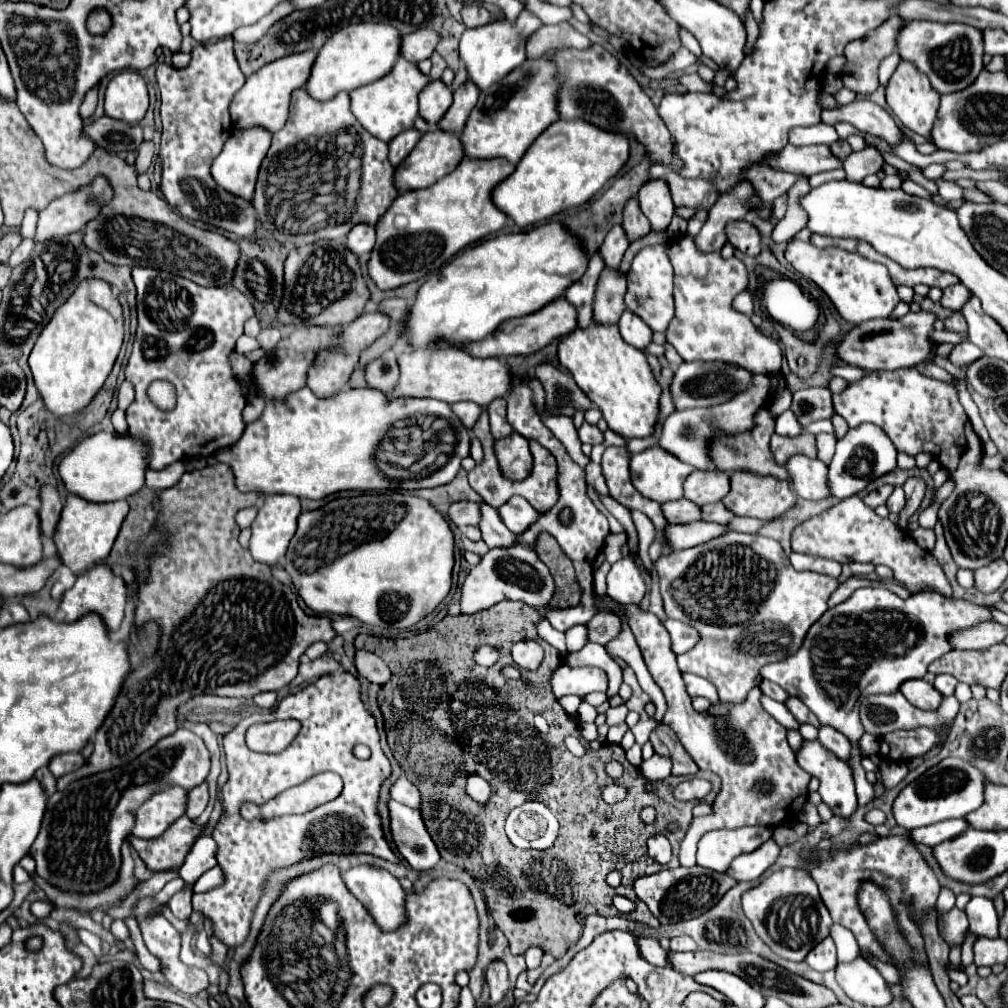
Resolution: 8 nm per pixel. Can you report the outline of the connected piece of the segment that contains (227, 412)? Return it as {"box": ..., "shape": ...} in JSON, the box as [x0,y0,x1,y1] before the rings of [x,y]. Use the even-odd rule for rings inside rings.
{"box":[126,267,254,471],"shape":[[[134,267],[132,279],[136,285],[136,311],[138,311],[138,329],[132,345],[132,355],[126,367],[126,379],[136,387],[136,399],[126,409],[128,433],[140,439],[146,439],[152,447],[150,453],[150,469],[160,471],[176,461],[188,457],[210,457],[216,449],[224,449],[240,439],[244,431],[242,409],[246,405],[246,397],[242,395],[240,383],[232,373],[230,353],[234,351],[236,339],[242,335],[244,321],[254,315],[254,307],[246,295],[242,295],[236,287],[200,287],[184,277],[156,271],[148,267]],[[162,379],[170,381],[176,387],[178,403],[172,411],[160,411],[148,397],[148,387],[152,381]]]}

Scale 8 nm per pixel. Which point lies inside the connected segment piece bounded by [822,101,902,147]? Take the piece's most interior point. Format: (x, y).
(867, 116)

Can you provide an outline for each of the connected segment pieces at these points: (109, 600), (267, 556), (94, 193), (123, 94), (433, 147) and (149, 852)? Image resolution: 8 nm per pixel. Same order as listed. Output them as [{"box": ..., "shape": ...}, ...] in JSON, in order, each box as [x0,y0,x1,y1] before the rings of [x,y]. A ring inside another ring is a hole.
[{"box":[60,565,128,633],"shape":[[[94,565],[86,573],[78,575],[74,587],[68,589],[62,595],[60,609],[64,611],[64,621],[66,623],[78,621],[80,617],[84,617],[88,613],[96,613],[96,615],[100,615],[100,619],[104,621],[104,625],[108,627],[108,631],[114,633],[114,631],[118,631],[118,627],[120,627],[122,619],[124,619],[126,597],[128,597],[126,583],[120,577],[116,577],[108,565]]]},{"box":[250,495,300,565],"shape":[[[268,495],[258,509],[258,517],[252,523],[250,553],[256,561],[276,565],[284,557],[290,539],[296,533],[296,521],[300,499],[294,495]]]},{"box":[34,177,112,243],"shape":[[[98,177],[94,183],[80,187],[78,191],[58,197],[54,199],[38,217],[38,225],[36,225],[36,235],[34,235],[34,243],[48,243],[48,241],[58,241],[70,233],[82,231],[84,225],[94,219],[100,211],[100,207],[104,203],[108,203],[112,199],[112,187],[104,177]]]},{"box":[104,71,148,123],"shape":[[[136,71],[116,73],[106,87],[104,109],[112,119],[140,123],[148,109],[146,81]]]},{"box":[396,129,466,193],"shape":[[[434,129],[422,135],[422,139],[418,141],[416,149],[406,157],[406,161],[396,169],[396,187],[404,193],[410,189],[424,189],[434,185],[438,179],[442,179],[444,175],[448,175],[450,171],[456,169],[456,165],[466,157],[464,149],[462,149],[462,141],[456,133],[444,131],[444,129]]]},{"box":[130,817,200,871],"shape":[[[182,817],[162,837],[132,839],[130,845],[136,849],[136,853],[146,863],[148,869],[152,871],[178,869],[184,863],[184,857],[188,855],[194,841],[198,839],[198,833],[200,827],[188,817]]]}]

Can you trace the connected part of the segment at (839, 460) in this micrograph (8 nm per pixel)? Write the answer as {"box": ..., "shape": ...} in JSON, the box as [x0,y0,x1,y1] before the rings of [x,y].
{"box":[828,423,896,499],"shape":[[[864,423],[858,429],[850,429],[836,445],[836,453],[834,459],[828,467],[828,483],[830,483],[830,491],[834,497],[838,499],[846,499],[852,497],[860,491],[866,489],[866,485],[890,471],[896,469],[896,449],[894,443],[890,441],[890,437],[886,437],[886,433],[882,429],[878,429],[876,425]]]}

